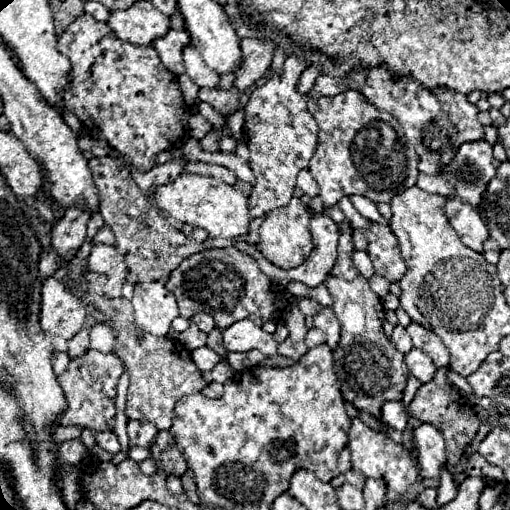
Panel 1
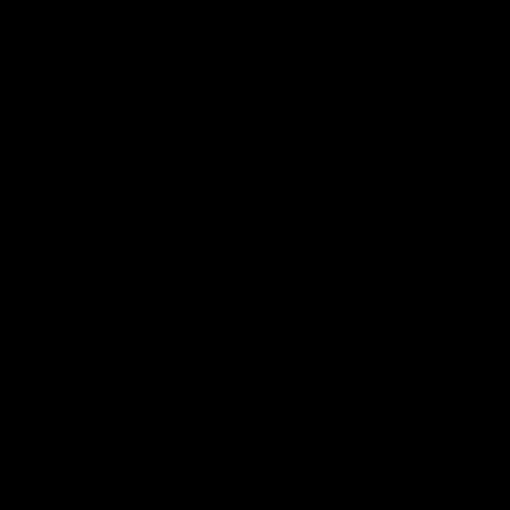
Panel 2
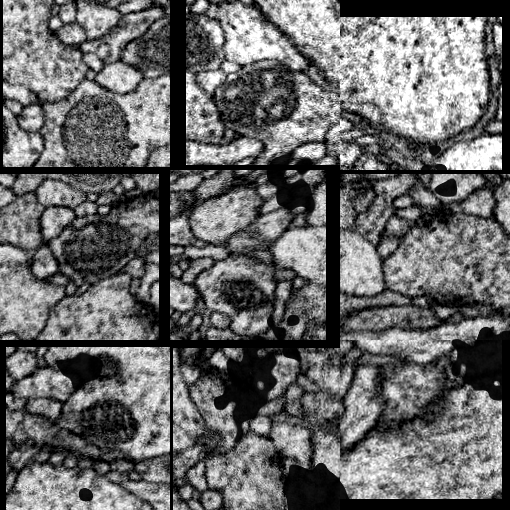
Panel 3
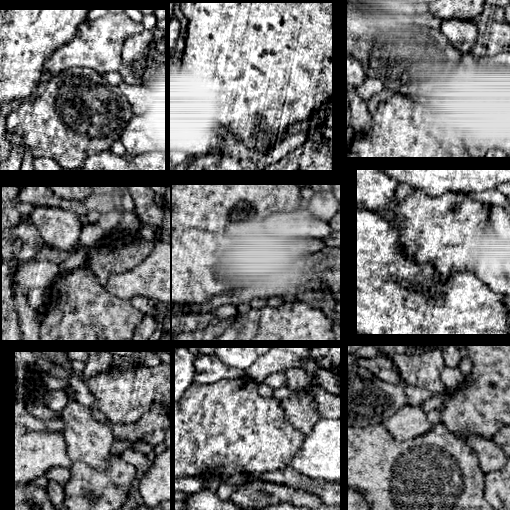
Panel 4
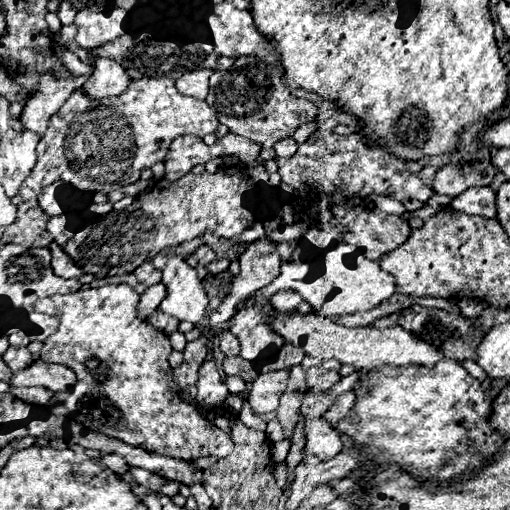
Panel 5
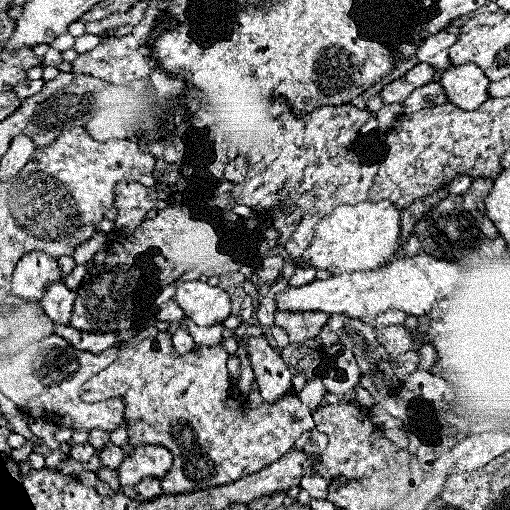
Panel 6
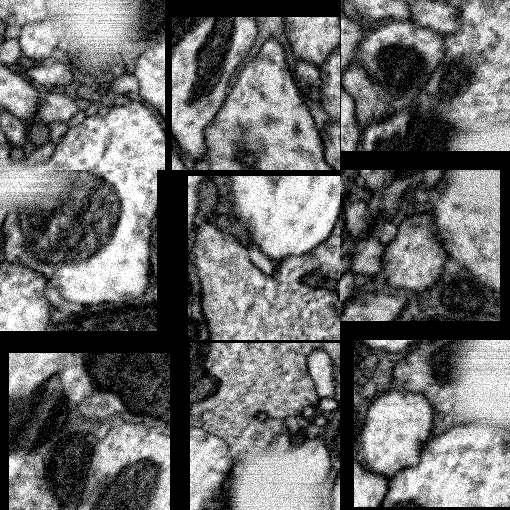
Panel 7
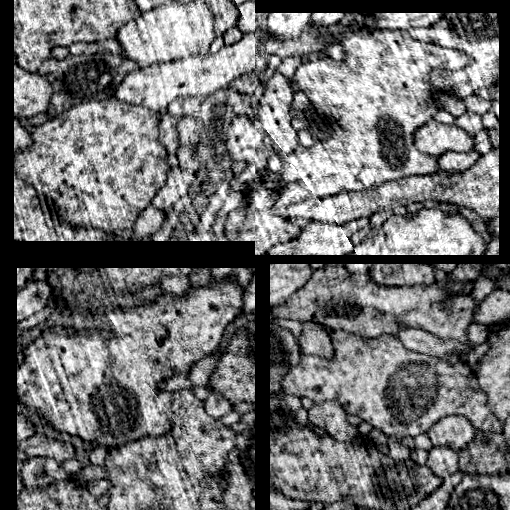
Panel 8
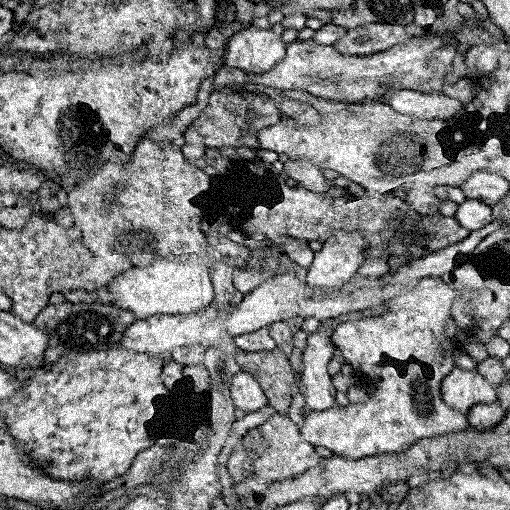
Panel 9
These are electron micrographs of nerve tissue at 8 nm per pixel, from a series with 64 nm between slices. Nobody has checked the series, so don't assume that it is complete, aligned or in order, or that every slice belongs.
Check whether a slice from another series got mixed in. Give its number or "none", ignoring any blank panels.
7

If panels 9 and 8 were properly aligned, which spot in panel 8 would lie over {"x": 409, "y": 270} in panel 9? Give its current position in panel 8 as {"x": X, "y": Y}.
{"x": 368, "y": 19}

